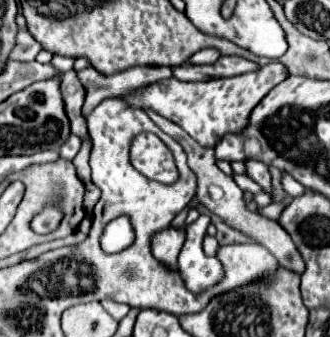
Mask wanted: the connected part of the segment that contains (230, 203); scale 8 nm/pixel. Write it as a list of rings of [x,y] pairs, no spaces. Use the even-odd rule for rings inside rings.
[[[143,108],[143,110],[149,114],[149,118],[151,118],[165,134],[169,134],[171,138],[175,138],[175,140],[183,146],[183,150],[187,152],[187,164],[189,164],[189,168],[191,168],[191,170],[195,172],[195,176],[197,176],[197,198],[201,200],[201,204],[207,206],[213,214],[219,214],[231,228],[237,228],[237,230],[241,230],[241,232],[247,234],[247,236],[253,236],[259,244],[263,244],[263,246],[277,258],[277,262],[279,262],[281,266],[285,266],[285,268],[289,268],[289,270],[293,270],[293,272],[297,272],[297,274],[303,274],[305,262],[303,262],[301,254],[297,252],[293,240],[289,240],[289,234],[279,226],[277,220],[263,218],[263,216],[259,216],[259,214],[249,212],[249,208],[245,208],[243,190],[233,182],[231,176],[223,174],[223,172],[215,166],[215,152],[213,152],[213,148],[203,148],[203,146],[197,144],[189,134],[185,134],[181,126],[169,122],[167,118],[163,118],[163,116],[159,116],[157,112],[153,112],[151,108]]]

